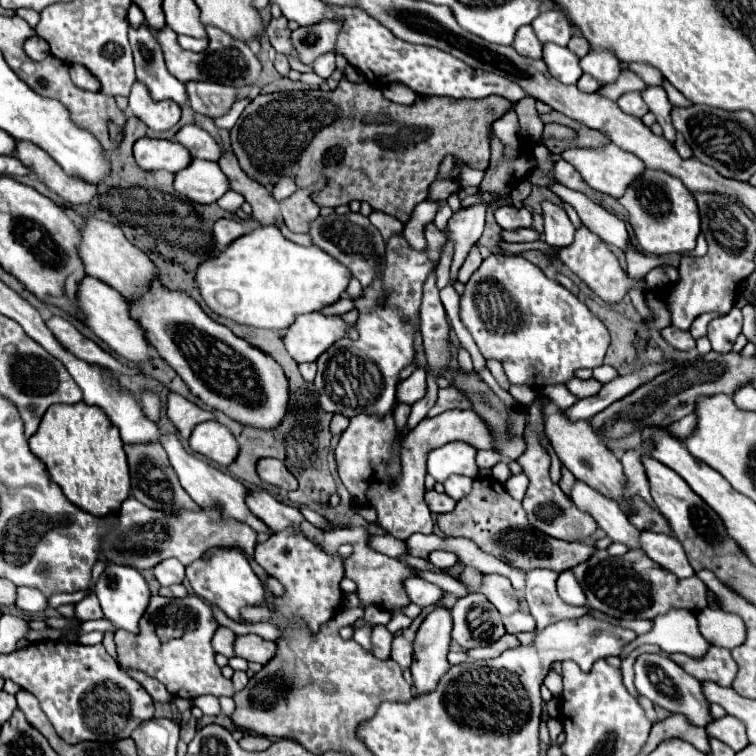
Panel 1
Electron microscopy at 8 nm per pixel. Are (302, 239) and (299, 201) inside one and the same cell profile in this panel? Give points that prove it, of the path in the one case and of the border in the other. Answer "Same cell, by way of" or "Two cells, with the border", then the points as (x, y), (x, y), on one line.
Two cells, with the border (283, 223), (288, 227), (289, 231), (302, 234), (308, 233)

